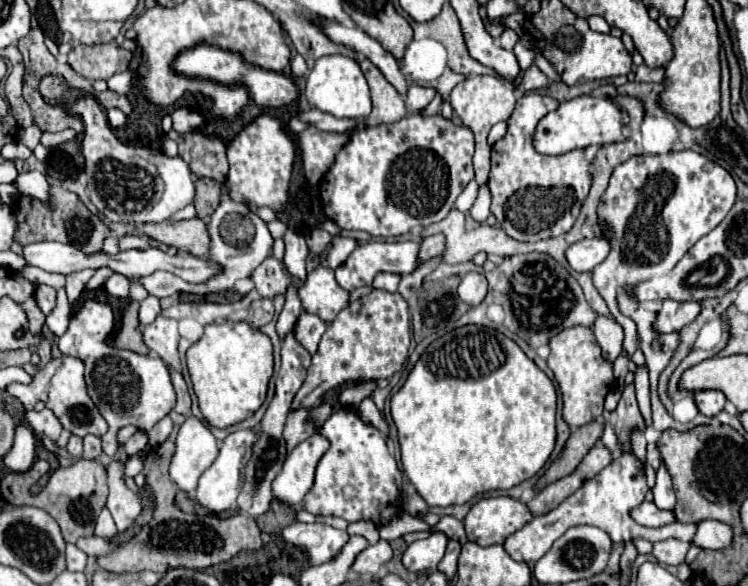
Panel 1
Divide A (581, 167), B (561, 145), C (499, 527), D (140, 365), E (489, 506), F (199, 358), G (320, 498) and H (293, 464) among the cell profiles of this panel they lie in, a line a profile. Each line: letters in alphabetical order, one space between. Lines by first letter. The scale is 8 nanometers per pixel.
A
B
C E
D
F
G
H

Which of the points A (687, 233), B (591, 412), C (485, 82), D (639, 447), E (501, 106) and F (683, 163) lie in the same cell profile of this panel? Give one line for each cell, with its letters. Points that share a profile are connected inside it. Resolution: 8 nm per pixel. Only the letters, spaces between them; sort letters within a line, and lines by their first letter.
A F
B
C E
D

